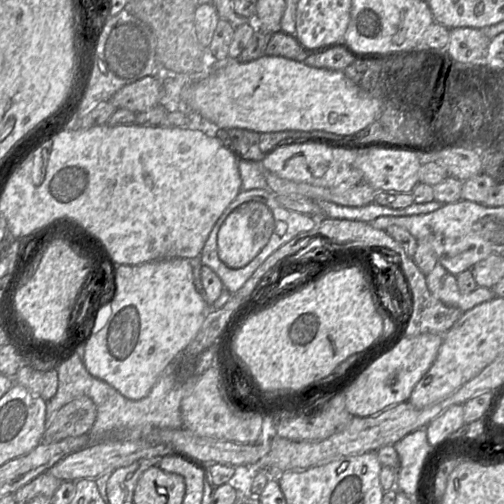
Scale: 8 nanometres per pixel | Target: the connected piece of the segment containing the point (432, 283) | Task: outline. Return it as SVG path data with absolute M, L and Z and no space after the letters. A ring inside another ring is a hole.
M439 262L426 275L426 284L431 294L448 306L453 306L462 313L473 307L494 299L493 289L477 287L472 292L463 292L458 287L456 276L445 269Z

